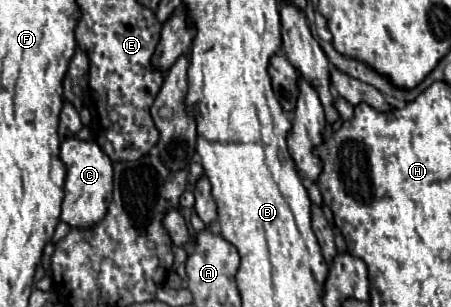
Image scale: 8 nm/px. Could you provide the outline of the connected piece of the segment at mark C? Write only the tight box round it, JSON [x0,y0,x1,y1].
[60,137,112,229]

